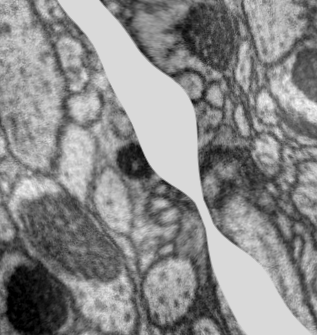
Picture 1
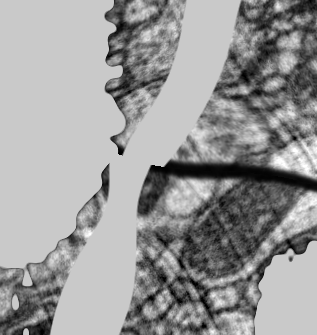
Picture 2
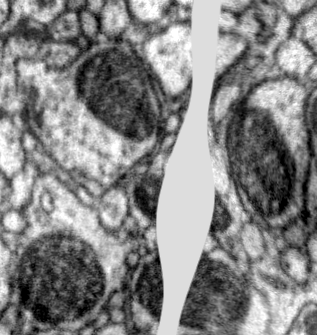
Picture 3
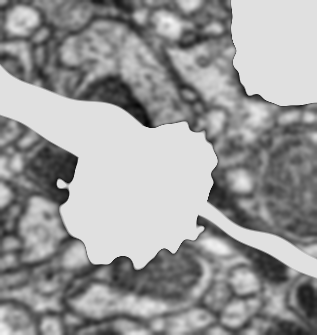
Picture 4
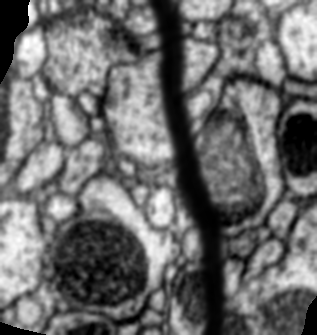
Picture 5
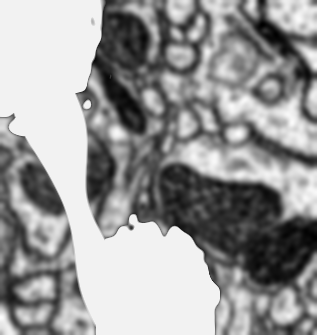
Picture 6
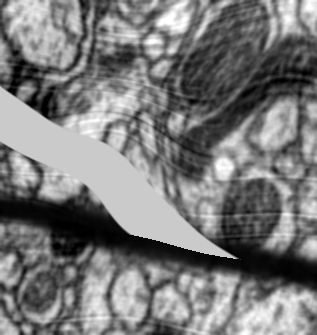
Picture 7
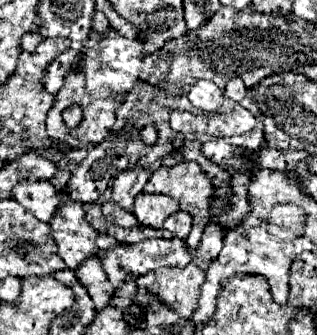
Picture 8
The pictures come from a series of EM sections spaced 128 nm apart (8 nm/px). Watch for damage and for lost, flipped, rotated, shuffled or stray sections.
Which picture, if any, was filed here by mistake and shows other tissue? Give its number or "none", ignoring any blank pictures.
8

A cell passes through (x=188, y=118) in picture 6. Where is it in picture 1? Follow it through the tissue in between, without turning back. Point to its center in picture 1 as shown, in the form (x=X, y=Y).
(x=192, y=85)

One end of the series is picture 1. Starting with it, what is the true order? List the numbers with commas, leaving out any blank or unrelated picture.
1, 2, 5, 3, 4, 7, 6

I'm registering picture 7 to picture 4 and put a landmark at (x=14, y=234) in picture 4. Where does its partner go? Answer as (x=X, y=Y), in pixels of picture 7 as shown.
(x=172, y=279)

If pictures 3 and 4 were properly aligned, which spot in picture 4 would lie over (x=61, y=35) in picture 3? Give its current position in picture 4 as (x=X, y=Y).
(x=16, y=128)

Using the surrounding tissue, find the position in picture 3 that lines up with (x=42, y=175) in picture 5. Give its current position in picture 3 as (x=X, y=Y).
(x=0, y=196)

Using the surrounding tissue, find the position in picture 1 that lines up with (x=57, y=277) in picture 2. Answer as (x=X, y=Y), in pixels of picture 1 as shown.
(x=2, y=101)

